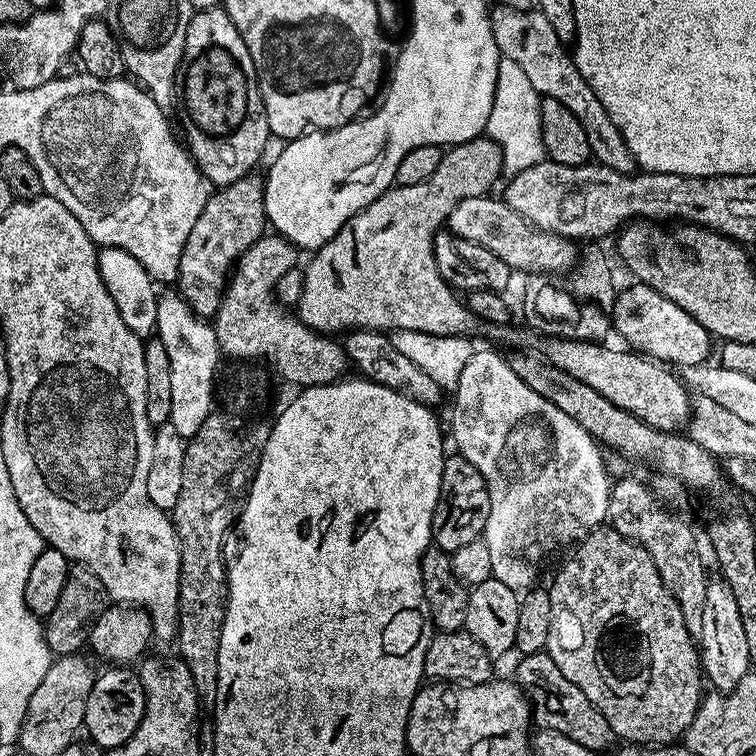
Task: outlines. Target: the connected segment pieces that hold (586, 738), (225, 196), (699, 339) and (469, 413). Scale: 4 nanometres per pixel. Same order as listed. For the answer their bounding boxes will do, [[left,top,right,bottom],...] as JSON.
[[514,651,613,754],[174,174,265,317],[612,284,711,368],[451,351,613,590]]

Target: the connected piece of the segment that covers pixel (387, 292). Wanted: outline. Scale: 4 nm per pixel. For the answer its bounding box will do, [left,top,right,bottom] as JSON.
[298,134,503,337]

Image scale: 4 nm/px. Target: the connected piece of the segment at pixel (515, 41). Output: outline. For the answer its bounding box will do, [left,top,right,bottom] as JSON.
[490,6,638,173]

